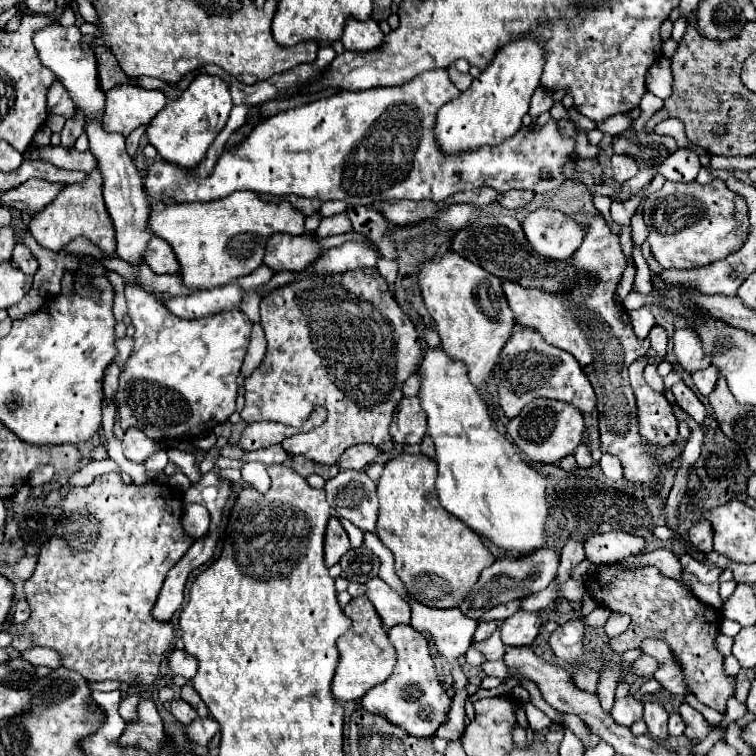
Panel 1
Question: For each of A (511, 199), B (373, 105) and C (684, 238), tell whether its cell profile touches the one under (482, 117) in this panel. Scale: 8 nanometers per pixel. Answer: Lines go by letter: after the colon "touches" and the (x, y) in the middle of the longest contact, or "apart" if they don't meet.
A: apart
B: touches (465, 150)
C: apart

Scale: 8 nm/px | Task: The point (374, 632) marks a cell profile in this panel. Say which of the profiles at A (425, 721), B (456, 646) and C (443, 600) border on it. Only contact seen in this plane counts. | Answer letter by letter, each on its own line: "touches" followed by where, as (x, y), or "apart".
A: touches (393, 668)
B: apart
C: apart

